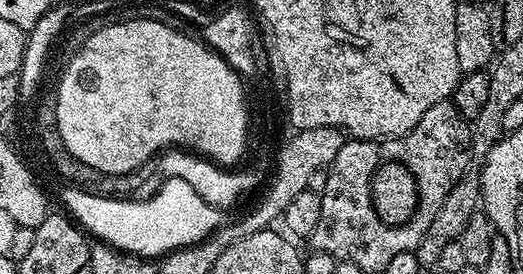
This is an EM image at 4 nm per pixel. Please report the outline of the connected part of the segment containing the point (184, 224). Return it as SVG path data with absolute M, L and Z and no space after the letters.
M169 179L154 195L134 203L119 203L116 199L90 195L88 190L73 185L62 193L61 199L65 202L64 210L90 236L142 257L161 257L179 247L190 247L223 226L222 208L199 197L199 193L182 179Z

